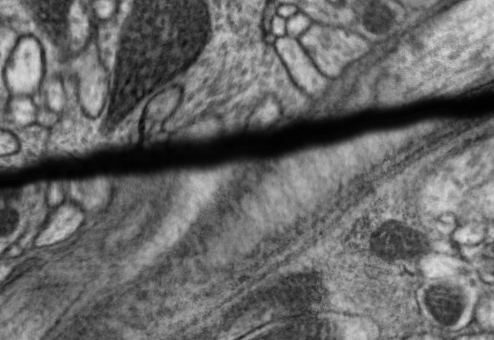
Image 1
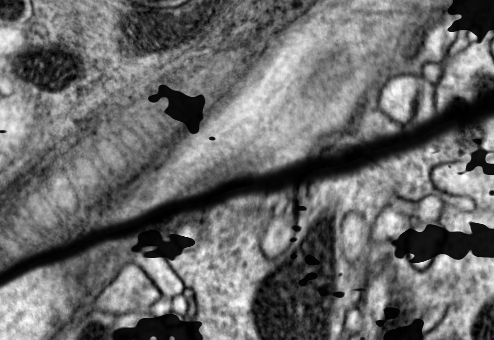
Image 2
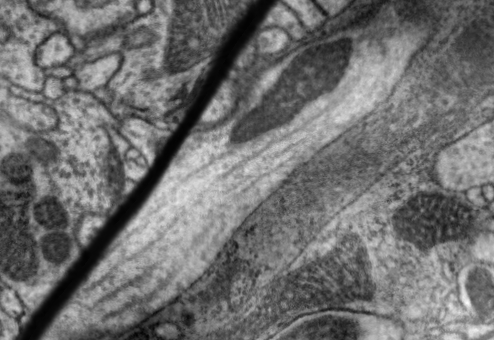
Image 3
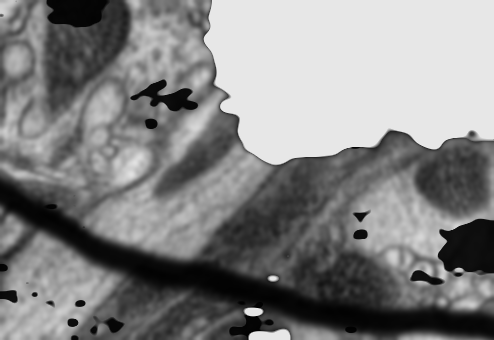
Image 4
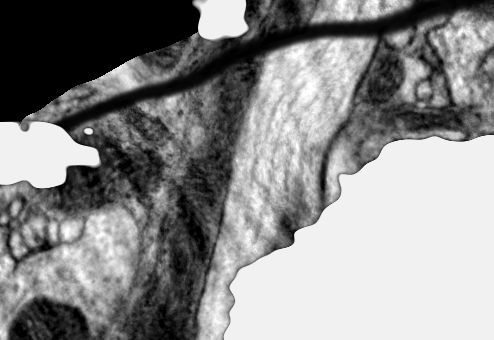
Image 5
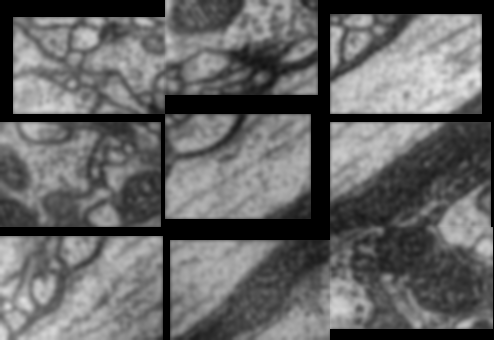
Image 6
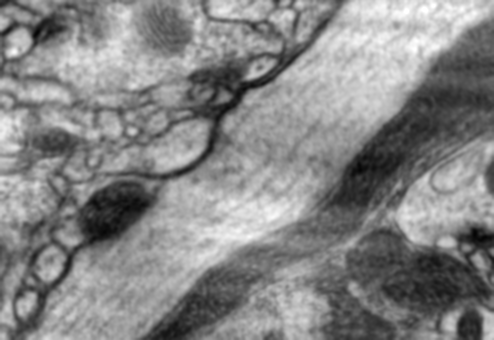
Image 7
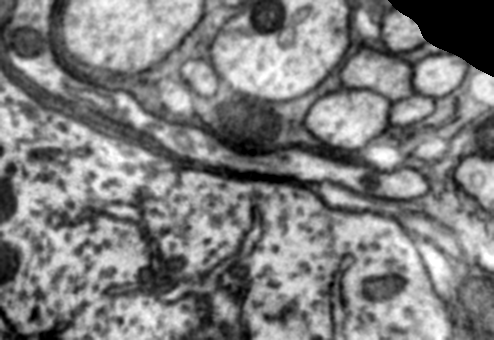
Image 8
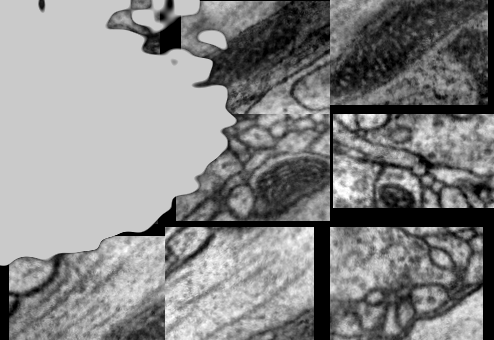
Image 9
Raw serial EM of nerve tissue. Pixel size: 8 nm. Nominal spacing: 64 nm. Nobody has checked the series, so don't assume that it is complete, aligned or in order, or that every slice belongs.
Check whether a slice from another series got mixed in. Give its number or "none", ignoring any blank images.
8

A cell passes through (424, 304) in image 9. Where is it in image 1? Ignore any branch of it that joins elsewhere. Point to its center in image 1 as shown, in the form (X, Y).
(266, 114)

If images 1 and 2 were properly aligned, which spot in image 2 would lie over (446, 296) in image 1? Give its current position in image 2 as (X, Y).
(2, 11)

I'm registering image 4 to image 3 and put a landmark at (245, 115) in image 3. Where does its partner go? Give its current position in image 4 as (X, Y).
(170, 169)

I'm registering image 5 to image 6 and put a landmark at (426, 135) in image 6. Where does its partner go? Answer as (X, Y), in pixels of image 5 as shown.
(203, 304)

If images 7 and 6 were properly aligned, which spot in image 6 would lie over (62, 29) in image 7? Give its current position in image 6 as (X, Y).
(127, 33)

